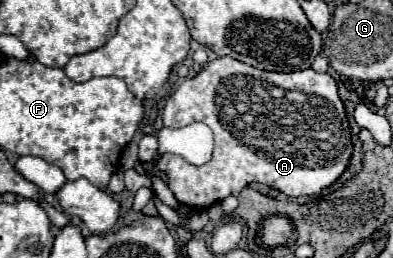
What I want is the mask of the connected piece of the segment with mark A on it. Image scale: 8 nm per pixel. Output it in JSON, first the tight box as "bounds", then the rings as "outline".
{"bounds":[157,57,353,209],"outline":[[[217,57],[205,63],[195,77],[183,79],[179,89],[165,103],[165,127],[185,127],[195,121],[207,123],[215,133],[211,161],[205,167],[193,167],[183,157],[165,153],[157,163],[159,171],[165,173],[167,185],[175,197],[183,205],[195,209],[207,209],[227,195],[239,195],[241,189],[253,181],[279,189],[287,197],[319,195],[325,187],[333,185],[343,175],[353,155],[351,125],[345,113],[345,105],[339,97],[337,83],[329,73],[317,73],[313,69],[273,73],[255,69],[233,57]]]}

